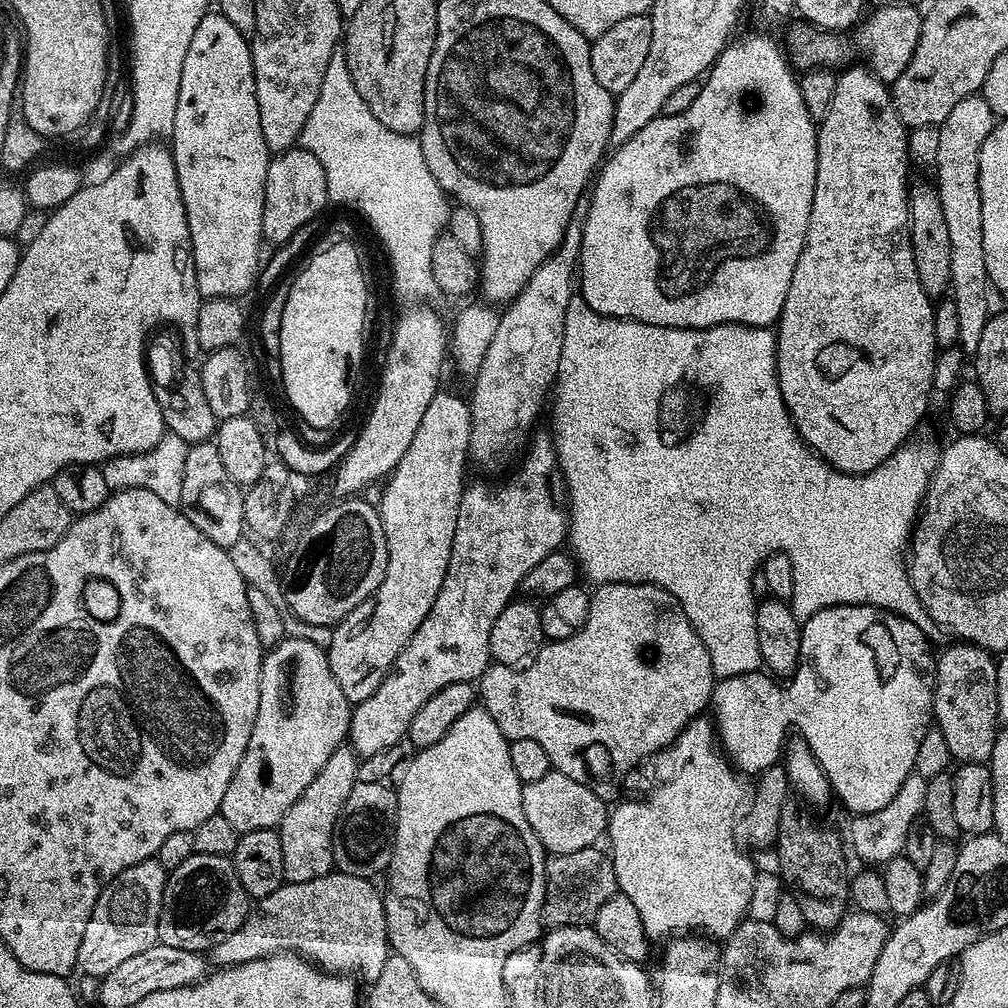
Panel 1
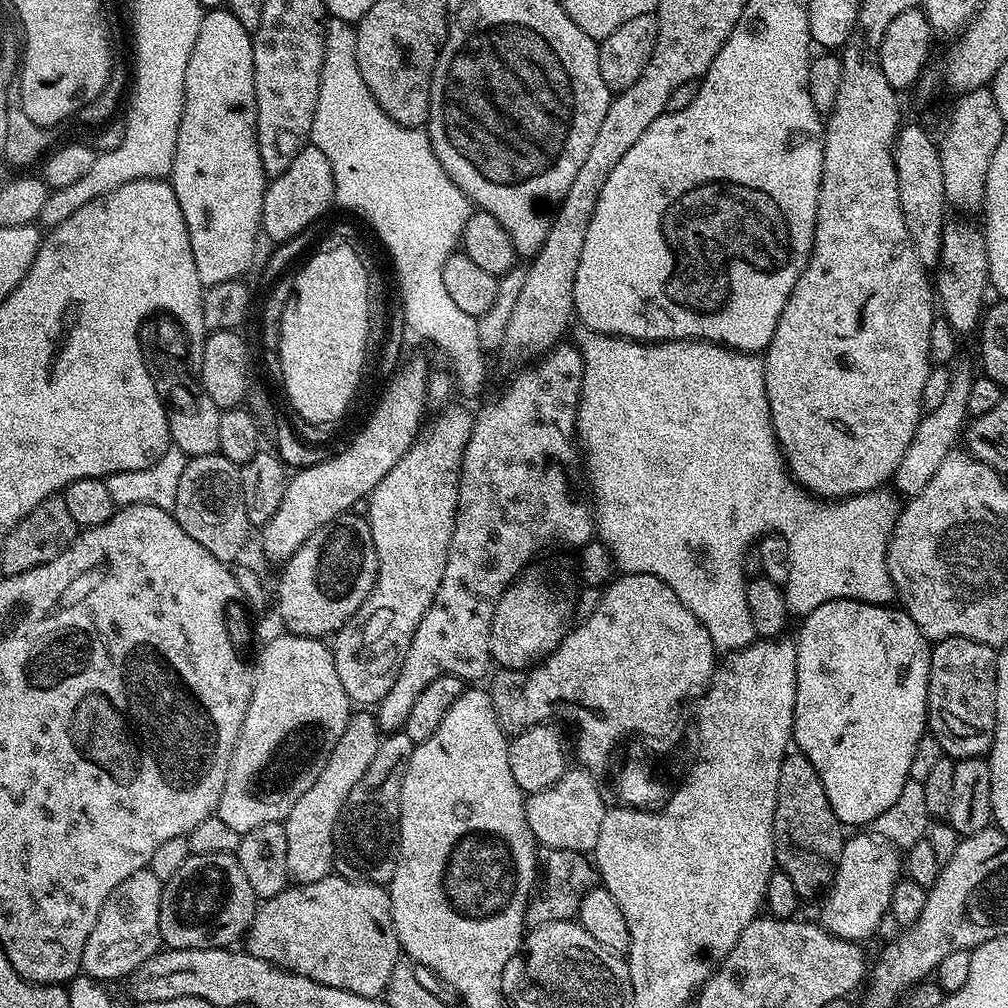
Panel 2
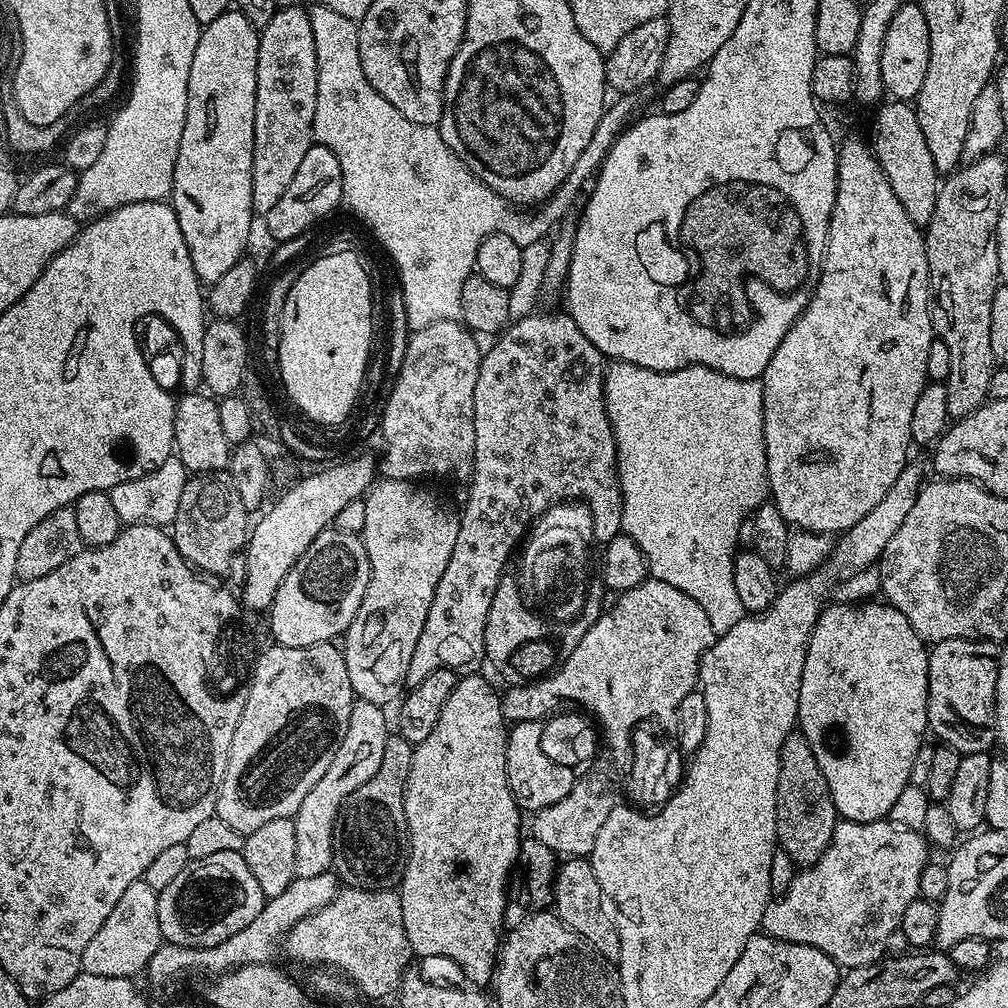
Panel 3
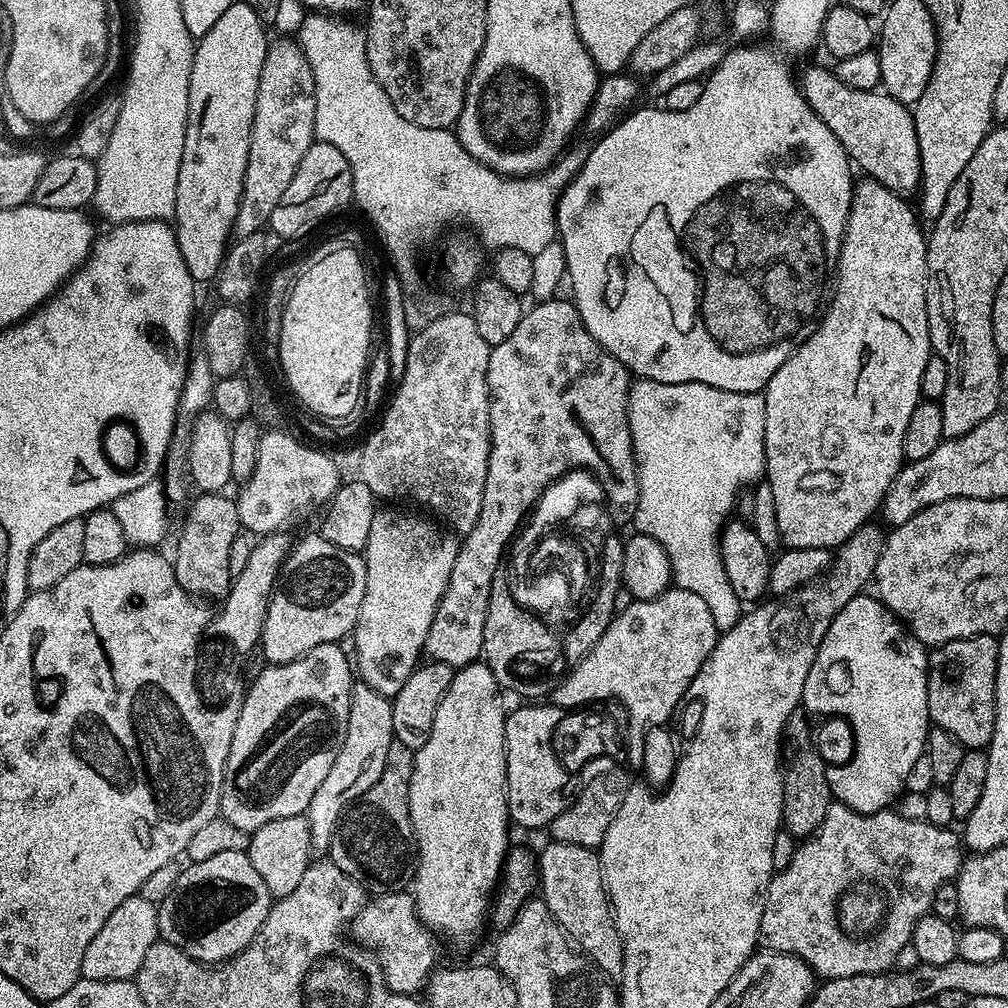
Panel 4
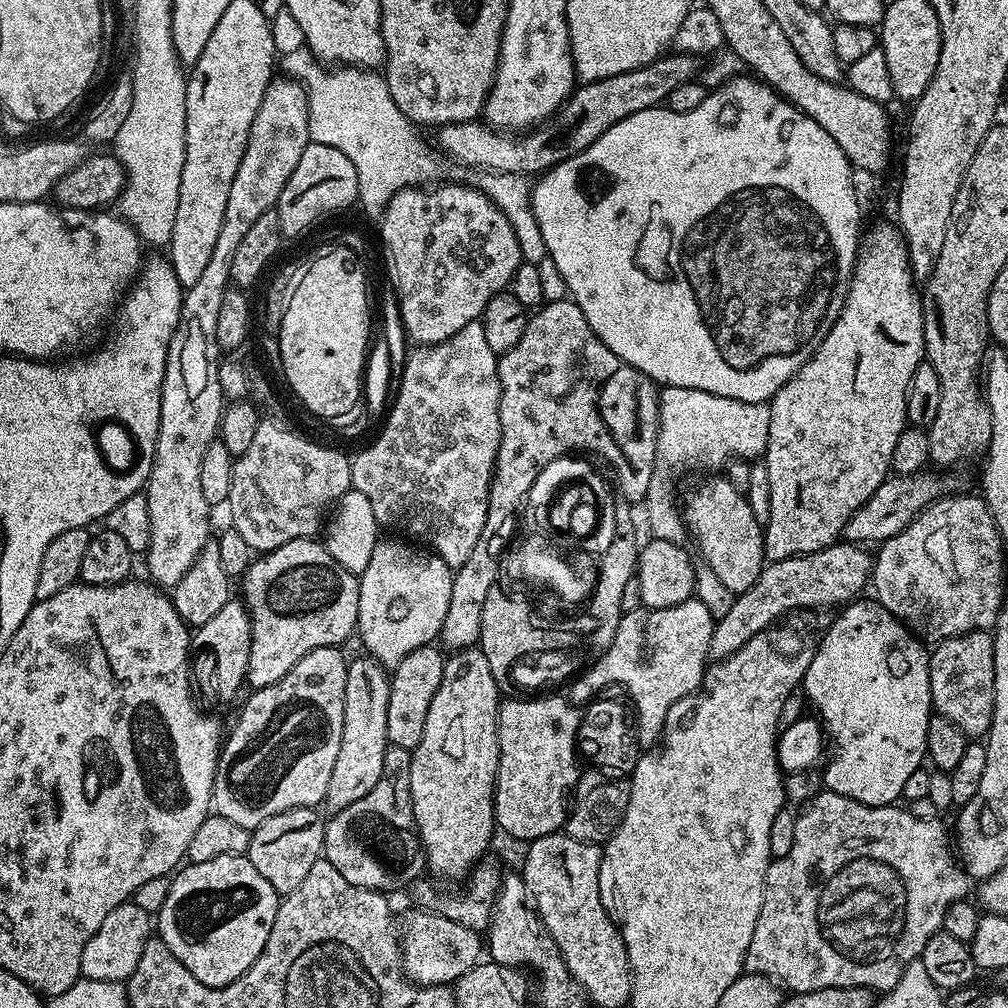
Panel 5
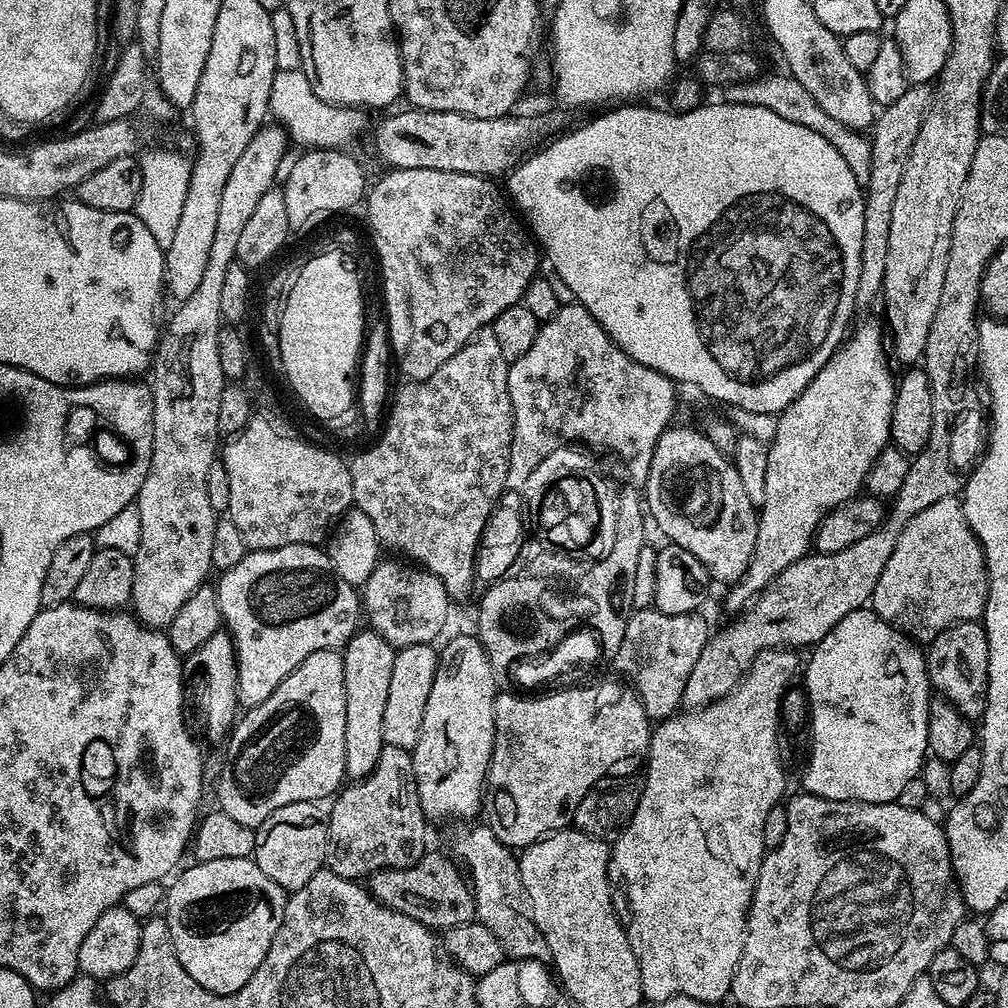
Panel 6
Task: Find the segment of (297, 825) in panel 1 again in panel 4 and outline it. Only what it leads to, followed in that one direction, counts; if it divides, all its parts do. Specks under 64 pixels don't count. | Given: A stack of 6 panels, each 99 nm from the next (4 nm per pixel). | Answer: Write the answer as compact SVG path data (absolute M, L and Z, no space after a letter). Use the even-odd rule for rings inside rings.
M362 682L353 683L350 718L346 722L344 741L334 758L334 766L330 766L326 778L318 785L318 790L314 790L314 798L310 798L306 813L312 847L317 853L324 854L331 849L332 836L340 825L341 816L362 794L366 794L366 790L370 790L370 786L374 786L374 782L378 782L378 778L382 778L386 754L390 754L393 739L394 714L391 699L378 694L378 690Z

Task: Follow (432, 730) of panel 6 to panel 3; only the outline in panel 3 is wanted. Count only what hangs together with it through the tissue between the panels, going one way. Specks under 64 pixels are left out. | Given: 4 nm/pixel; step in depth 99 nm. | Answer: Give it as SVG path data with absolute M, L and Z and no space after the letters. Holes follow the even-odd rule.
M464 674L457 679L454 694L450 694L450 698L446 698L446 706L442 706L442 714L438 717L438 726L434 726L434 734L430 734L430 738L426 738L426 742L417 744L412 749L410 778L404 791L404 809L408 823L408 865L398 885L402 902L402 926L406 926L406 938L410 942L413 953L417 957L441 956L444 960L453 960L472 979L469 981L476 986L484 986L487 980L491 981L496 971L502 933L505 931L504 911L508 905L510 881L513 879L514 869L520 859L520 841L522 839L522 833L520 833L522 809L516 804L506 774L508 728L504 719L504 711L500 709L498 692L492 689L492 684L486 677L480 675Z

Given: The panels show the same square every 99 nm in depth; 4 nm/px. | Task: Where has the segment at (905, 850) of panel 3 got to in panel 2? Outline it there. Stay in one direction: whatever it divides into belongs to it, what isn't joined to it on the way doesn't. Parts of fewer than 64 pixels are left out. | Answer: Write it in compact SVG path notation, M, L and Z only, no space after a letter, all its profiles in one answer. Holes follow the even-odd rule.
M875 830L857 832L860 832L857 836L849 835L844 841L844 849L841 850L836 872L823 893L825 896L824 901L820 904L818 923L831 936L853 942L865 942L864 940L870 938L872 940L877 935L879 922L882 921L884 915L890 912L894 898L894 886L902 878L902 852L897 845L891 844L889 840L879 836Z

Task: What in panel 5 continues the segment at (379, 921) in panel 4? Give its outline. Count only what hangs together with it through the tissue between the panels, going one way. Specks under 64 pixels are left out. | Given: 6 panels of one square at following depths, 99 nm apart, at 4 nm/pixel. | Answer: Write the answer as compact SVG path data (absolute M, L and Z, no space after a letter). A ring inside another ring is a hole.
M412 910L404 924L402 920L399 938L400 960L404 963L405 976L411 983L426 988L455 985L466 970L474 970L474 966L481 963L486 952L481 933L427 910Z

